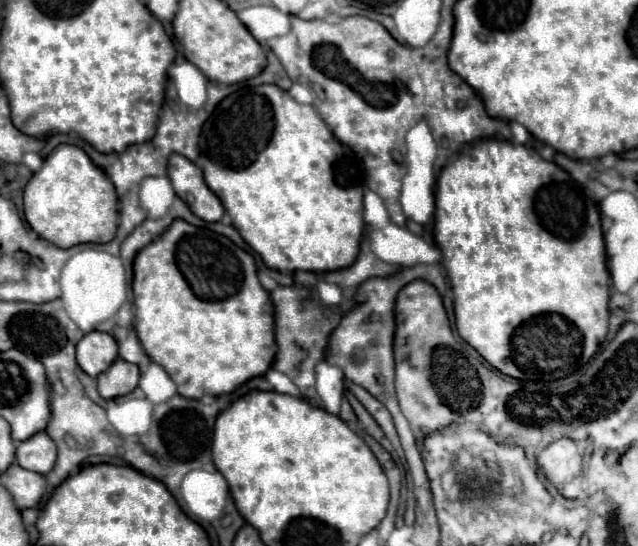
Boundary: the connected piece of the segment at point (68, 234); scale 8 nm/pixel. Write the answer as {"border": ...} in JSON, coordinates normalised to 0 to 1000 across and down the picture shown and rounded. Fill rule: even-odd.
{"border":[[[91,266],[69,295],[69,306],[50,321],[36,353],[36,385],[44,412],[72,441],[94,456],[110,456],[125,445],[169,445],[182,430],[185,361],[172,328],[141,295],[141,288],[116,266]]]}

